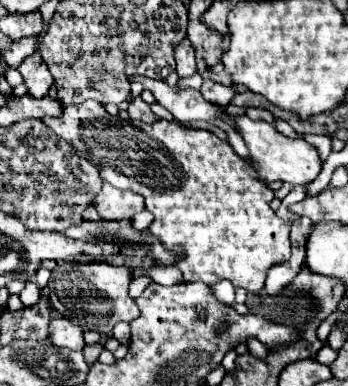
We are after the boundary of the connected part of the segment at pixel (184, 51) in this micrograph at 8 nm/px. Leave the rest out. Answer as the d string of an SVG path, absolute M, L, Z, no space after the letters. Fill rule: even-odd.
M186 38L176 50L176 72L180 78L186 78L186 76L196 74L196 70L198 68L196 68L196 60L194 60L194 50Z

